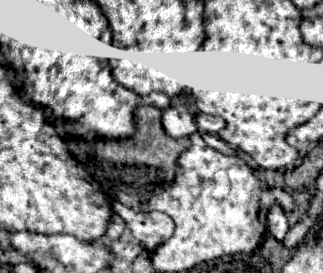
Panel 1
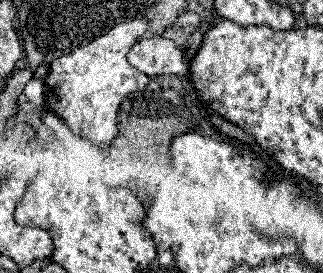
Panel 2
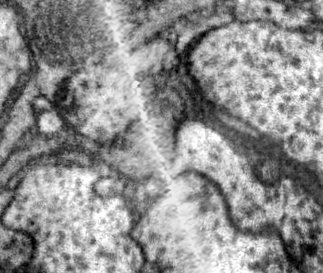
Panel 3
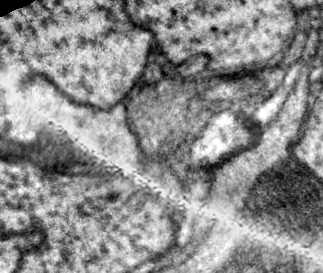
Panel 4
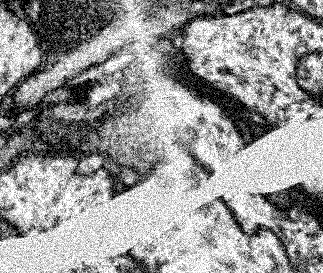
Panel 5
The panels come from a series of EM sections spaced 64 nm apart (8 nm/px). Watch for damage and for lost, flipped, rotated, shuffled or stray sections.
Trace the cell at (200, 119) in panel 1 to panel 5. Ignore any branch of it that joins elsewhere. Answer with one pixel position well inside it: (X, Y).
(90, 165)

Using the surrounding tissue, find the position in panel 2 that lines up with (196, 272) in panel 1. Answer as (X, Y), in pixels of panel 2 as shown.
(102, 21)

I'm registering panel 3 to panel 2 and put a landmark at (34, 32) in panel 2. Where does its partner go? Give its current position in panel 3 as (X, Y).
(43, 34)

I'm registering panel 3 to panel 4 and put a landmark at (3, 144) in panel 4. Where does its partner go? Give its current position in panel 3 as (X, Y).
(312, 190)

